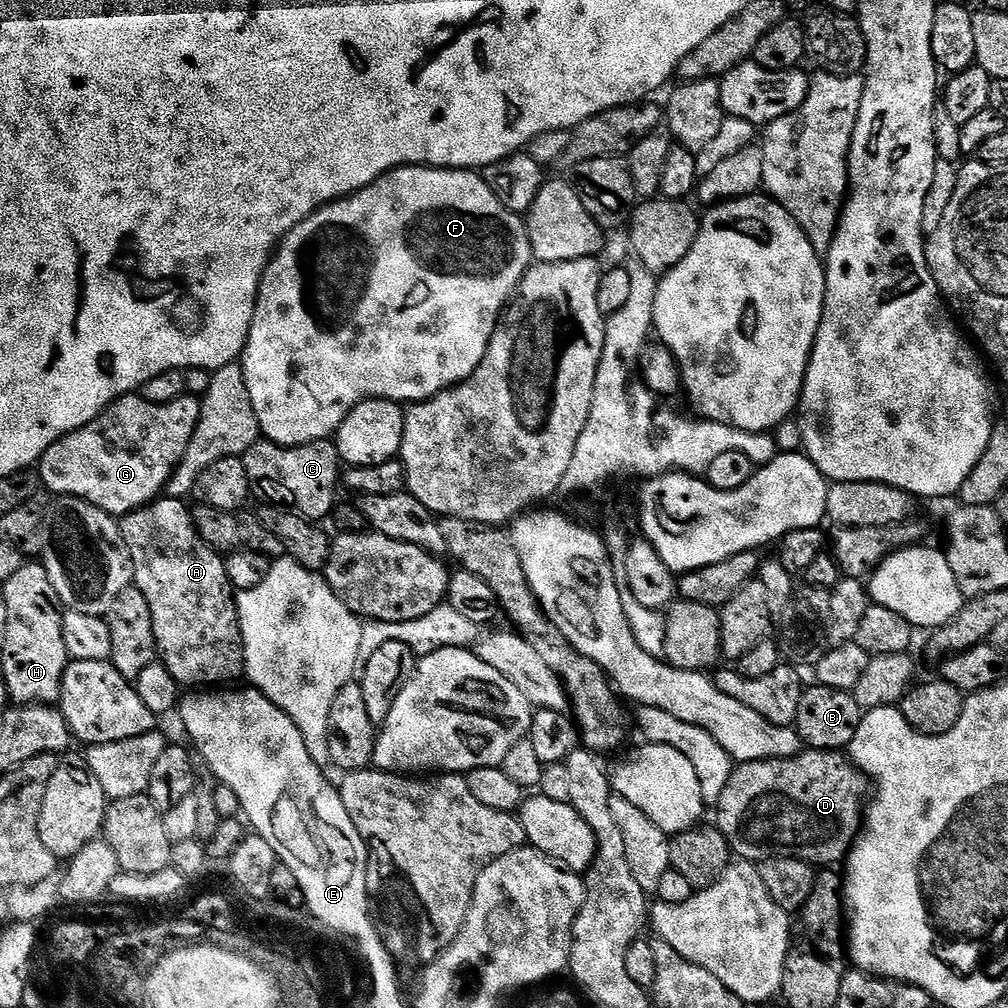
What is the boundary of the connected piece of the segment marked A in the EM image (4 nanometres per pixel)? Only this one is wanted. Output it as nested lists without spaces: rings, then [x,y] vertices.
[[[157,498],[151,504],[142,506],[138,510],[129,512],[127,516],[119,521],[120,533],[124,539],[124,544],[128,547],[128,553],[132,559],[132,571],[134,573],[134,587],[142,590],[146,602],[150,605],[150,614],[154,622],[154,638],[156,639],[156,651],[158,653],[159,663],[166,666],[166,670],[170,670],[170,674],[174,674],[174,678],[182,686],[188,684],[192,690],[204,690],[207,684],[216,684],[212,686],[228,686],[231,680],[236,680],[245,675],[244,670],[244,643],[242,642],[242,634],[240,633],[240,619],[236,613],[236,597],[230,578],[226,574],[226,566],[224,565],[225,557],[217,552],[215,548],[211,548],[207,542],[201,538],[196,529],[196,524],[192,521],[193,509],[187,508],[184,500],[174,500],[171,498]]]

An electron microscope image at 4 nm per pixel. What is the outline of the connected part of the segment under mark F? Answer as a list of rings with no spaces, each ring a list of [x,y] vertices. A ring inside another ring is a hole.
[[[427,166],[395,168],[395,170],[380,176],[373,184],[368,184],[362,190],[343,196],[340,200],[334,200],[331,204],[323,205],[319,210],[313,212],[312,215],[307,216],[298,226],[294,226],[294,230],[290,230],[288,235],[280,241],[272,259],[268,261],[267,268],[264,269],[264,277],[260,280],[260,292],[256,296],[256,309],[252,315],[248,344],[244,347],[242,367],[246,378],[246,390],[250,390],[250,406],[254,406],[254,414],[258,418],[258,426],[263,439],[270,440],[274,444],[281,444],[287,448],[293,448],[299,444],[309,444],[315,440],[326,440],[335,437],[336,431],[342,426],[342,422],[350,414],[353,406],[360,404],[364,400],[395,400],[397,402],[428,400],[431,396],[445,392],[452,385],[460,384],[467,376],[474,374],[474,370],[482,362],[482,358],[488,349],[490,338],[494,334],[494,330],[502,313],[505,311],[508,301],[516,293],[516,288],[520,285],[520,279],[525,276],[533,263],[534,257],[530,246],[530,238],[528,237],[527,223],[521,217],[515,216],[510,210],[506,210],[506,206],[502,206],[502,202],[498,202],[498,198],[494,198],[490,186],[486,186],[483,175],[476,170],[430,168]]]

